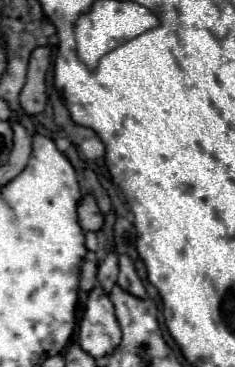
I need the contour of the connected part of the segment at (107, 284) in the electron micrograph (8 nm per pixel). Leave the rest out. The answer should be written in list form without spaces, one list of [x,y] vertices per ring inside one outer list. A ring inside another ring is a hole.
[[[112,251],[112,253],[108,253],[108,257],[104,259],[104,263],[98,269],[98,285],[106,293],[110,293],[110,289],[116,283],[116,277],[118,277],[118,255]]]

